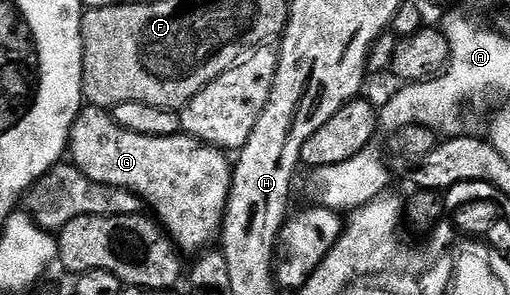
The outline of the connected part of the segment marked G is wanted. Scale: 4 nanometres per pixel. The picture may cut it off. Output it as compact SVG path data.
M88 106L76 119L69 144L70 162L79 167L85 177L138 195L148 208L151 206L155 210L153 215L159 226L183 253L202 252L212 246L210 243L214 239L216 242L220 238L233 188L233 163L227 160L227 155L226 150L203 143L186 133L169 137L145 137L141 133L133 133L116 123L114 114L93 106Z

